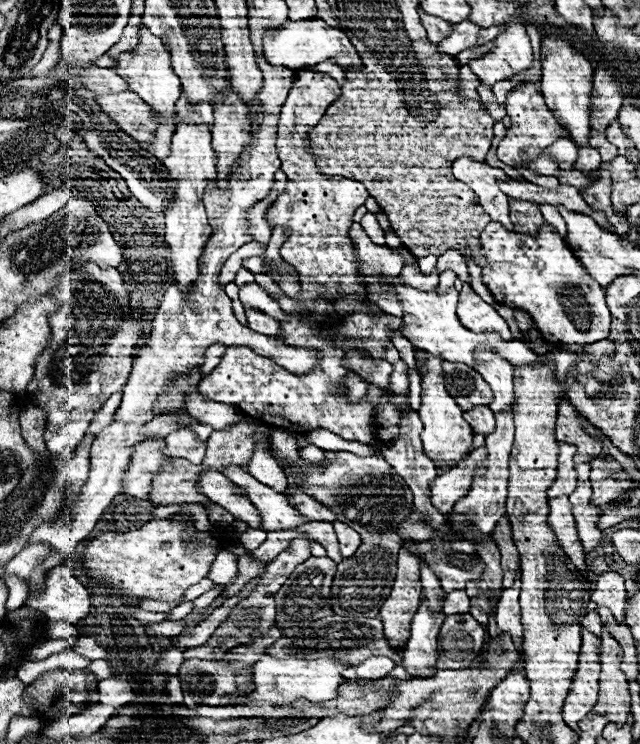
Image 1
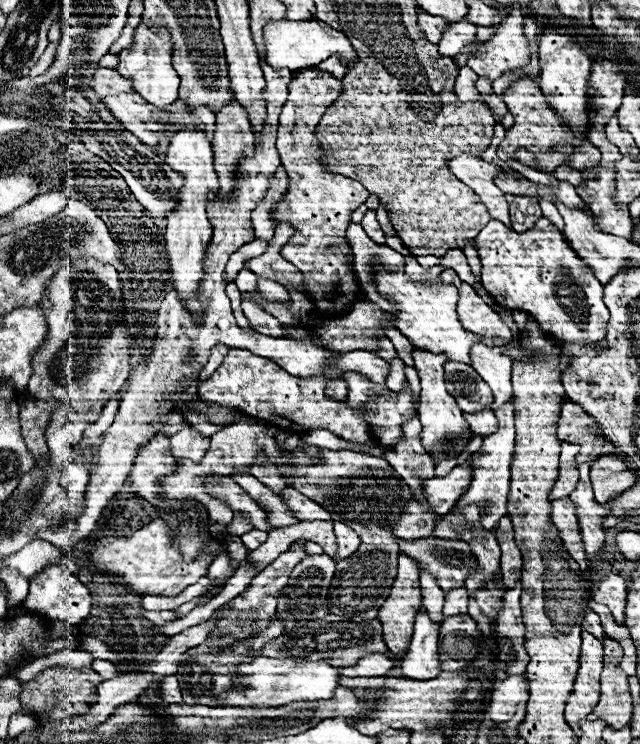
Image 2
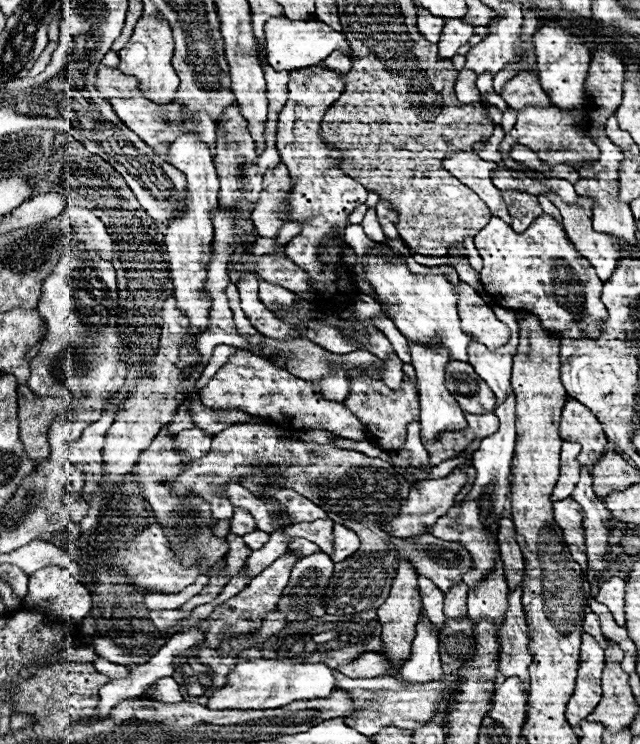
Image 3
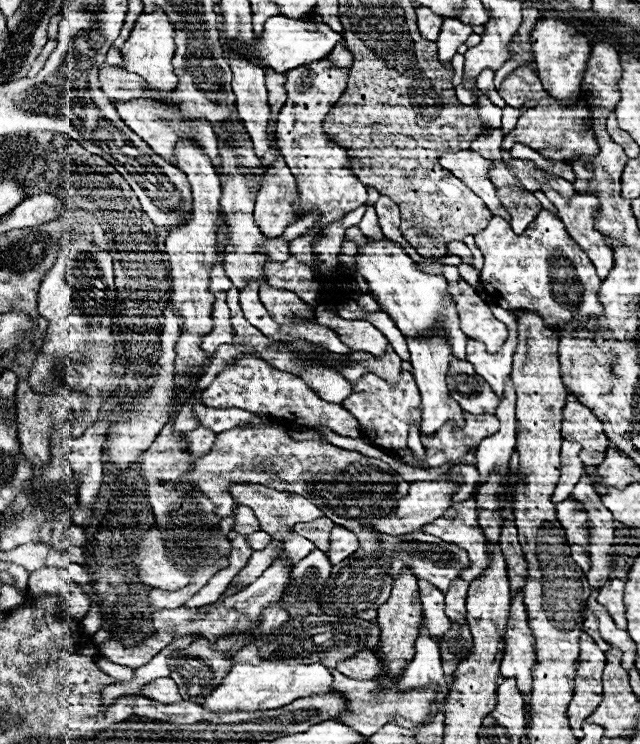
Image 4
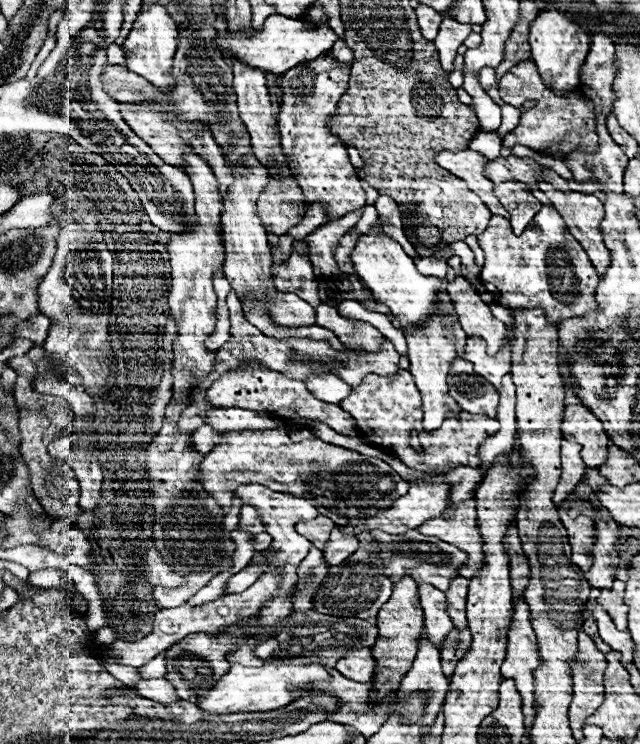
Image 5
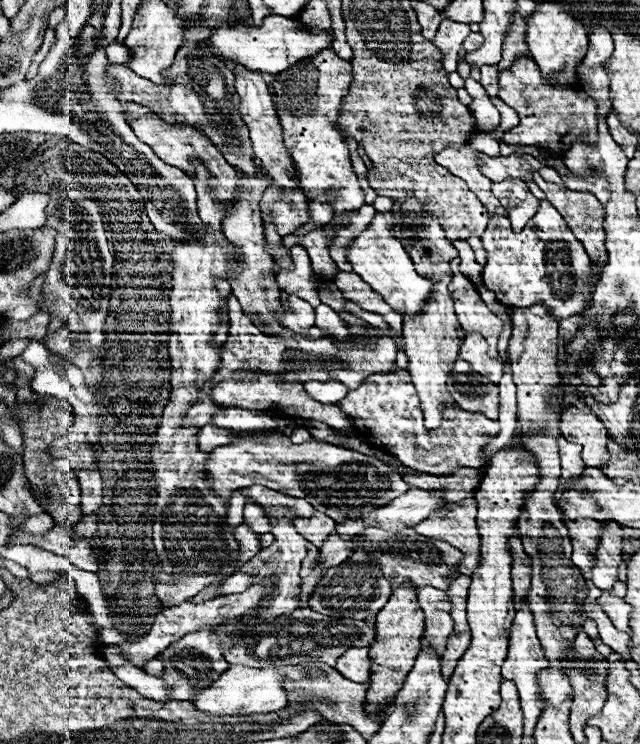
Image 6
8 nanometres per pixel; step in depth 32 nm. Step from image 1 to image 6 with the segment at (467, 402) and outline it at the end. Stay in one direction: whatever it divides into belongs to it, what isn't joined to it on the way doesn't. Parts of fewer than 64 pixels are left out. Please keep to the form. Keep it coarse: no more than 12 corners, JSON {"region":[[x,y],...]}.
{"region":[[464,360],[448,392],[462,410],[498,418],[498,386]]}

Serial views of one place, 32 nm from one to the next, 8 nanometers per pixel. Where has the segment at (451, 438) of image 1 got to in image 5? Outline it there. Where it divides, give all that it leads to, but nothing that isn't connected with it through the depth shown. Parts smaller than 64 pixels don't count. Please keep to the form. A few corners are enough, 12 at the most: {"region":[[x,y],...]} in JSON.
{"region":[[450,316],[406,334],[424,430],[460,414],[446,376],[454,356]]}

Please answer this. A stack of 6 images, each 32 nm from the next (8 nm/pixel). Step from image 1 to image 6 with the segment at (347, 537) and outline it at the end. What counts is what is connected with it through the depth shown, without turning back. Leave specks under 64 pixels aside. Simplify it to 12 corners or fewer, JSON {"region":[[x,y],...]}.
{"region":[[333,532],[319,549],[320,567],[342,564],[356,546]]}

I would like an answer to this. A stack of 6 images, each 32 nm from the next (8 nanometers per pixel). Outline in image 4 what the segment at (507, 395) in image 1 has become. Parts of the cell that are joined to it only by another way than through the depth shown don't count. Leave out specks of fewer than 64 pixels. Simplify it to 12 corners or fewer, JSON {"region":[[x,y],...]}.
{"region":[[490,307],[509,328],[496,354],[470,340],[466,360],[502,398],[512,370],[518,324],[511,311]]}

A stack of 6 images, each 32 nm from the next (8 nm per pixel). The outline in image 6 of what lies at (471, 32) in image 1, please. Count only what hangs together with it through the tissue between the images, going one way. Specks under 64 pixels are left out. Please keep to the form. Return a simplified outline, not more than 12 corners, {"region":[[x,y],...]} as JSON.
{"region":[[444,18],[432,40],[446,72],[456,70],[458,50],[470,34],[468,24]]}

